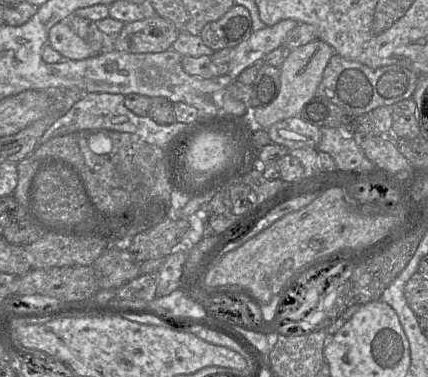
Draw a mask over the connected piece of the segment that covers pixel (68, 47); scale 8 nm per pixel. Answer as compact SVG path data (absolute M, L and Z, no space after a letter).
M61 21L50 29L48 43L63 59L82 60L95 55L92 48L72 30L68 21Z

